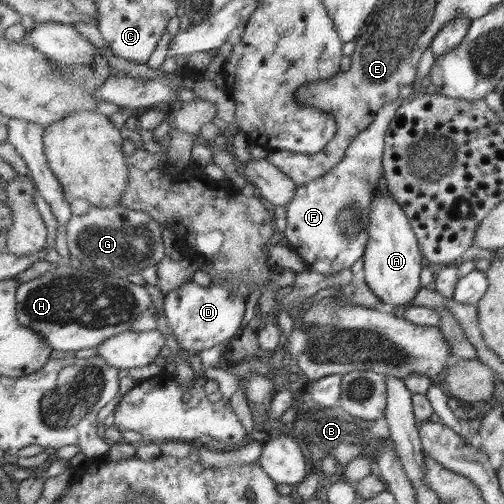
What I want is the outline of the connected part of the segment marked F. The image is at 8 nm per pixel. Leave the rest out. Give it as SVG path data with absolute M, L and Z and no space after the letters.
M399 97L376 110L375 116L365 130L360 130L351 140L341 160L325 174L294 188L291 200L286 204L286 224L283 227L288 247L305 262L306 268L322 275L339 272L343 268L353 268L353 262L361 258L367 240L366 226L370 215L370 202L378 183L382 183L381 158L384 135L395 109L399 106Z

